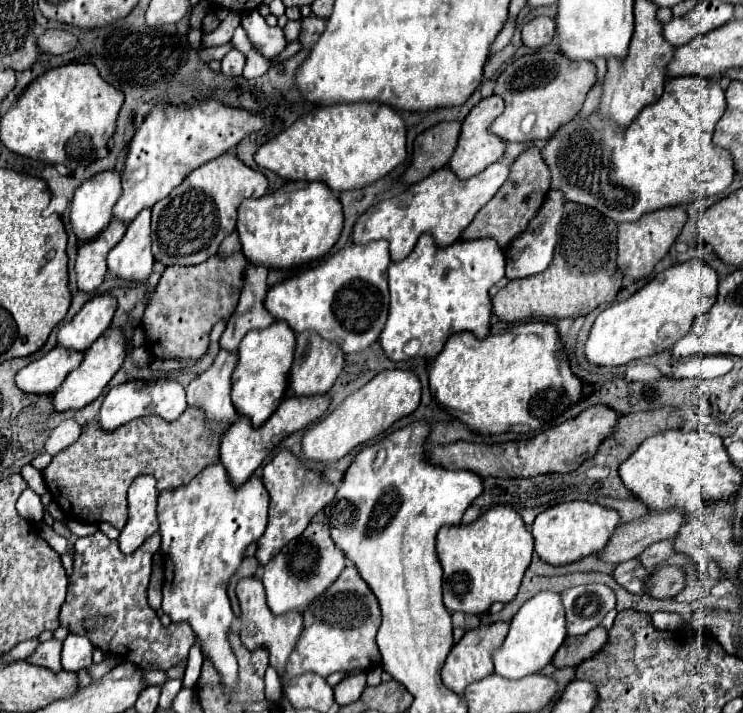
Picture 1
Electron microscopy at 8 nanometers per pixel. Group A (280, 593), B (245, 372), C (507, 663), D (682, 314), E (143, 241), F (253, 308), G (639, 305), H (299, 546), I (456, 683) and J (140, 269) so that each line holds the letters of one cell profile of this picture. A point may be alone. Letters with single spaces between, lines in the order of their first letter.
A H
B
C
D G
E J
F
I

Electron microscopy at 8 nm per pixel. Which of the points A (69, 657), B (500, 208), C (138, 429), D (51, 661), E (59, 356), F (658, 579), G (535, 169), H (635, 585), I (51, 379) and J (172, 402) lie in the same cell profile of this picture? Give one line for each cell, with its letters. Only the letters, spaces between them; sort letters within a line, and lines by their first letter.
A
B G
C
D
E I
F
H
J

